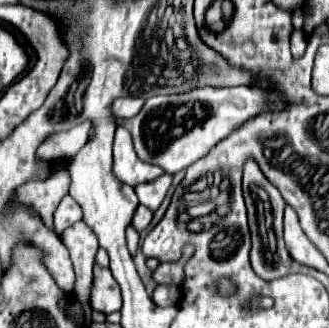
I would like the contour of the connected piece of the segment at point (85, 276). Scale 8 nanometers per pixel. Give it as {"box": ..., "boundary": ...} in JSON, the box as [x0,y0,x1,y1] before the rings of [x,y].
{"box":[59,222,99,302],"boundary":[[[76,222],[67,230],[63,230],[59,238],[67,246],[73,260],[73,268],[75,268],[73,296],[77,302],[87,302],[91,280],[93,280],[93,262],[99,250],[97,236],[85,222]]]}

